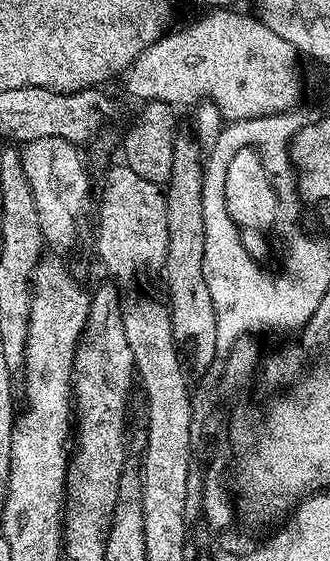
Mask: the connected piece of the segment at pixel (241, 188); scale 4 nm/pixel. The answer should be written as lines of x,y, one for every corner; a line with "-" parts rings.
254,147
241,148
227,166
224,182
224,198
231,219
239,229
239,237
245,250
253,259
264,259
267,244
263,230
273,228
278,217
278,194
266,174

